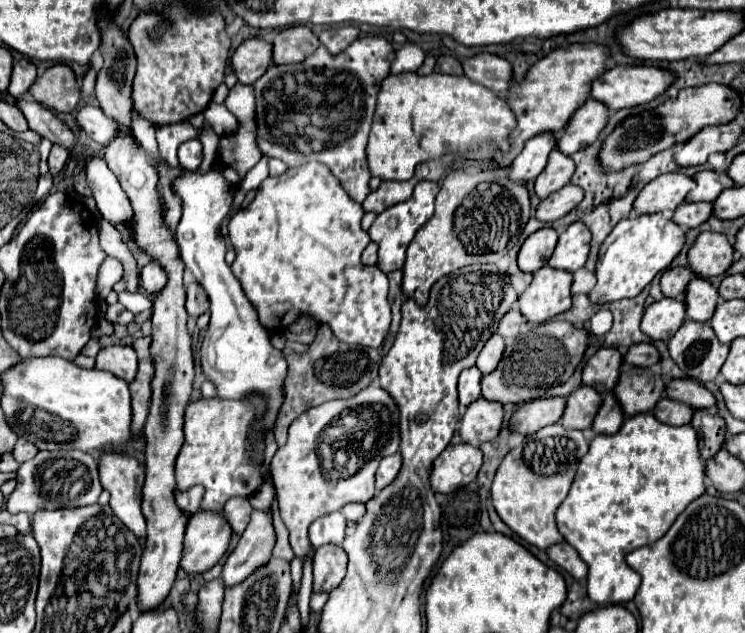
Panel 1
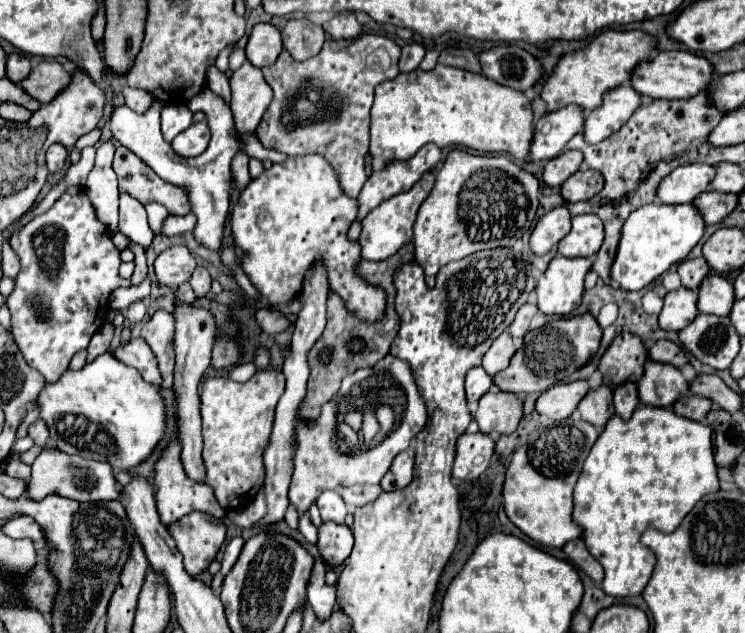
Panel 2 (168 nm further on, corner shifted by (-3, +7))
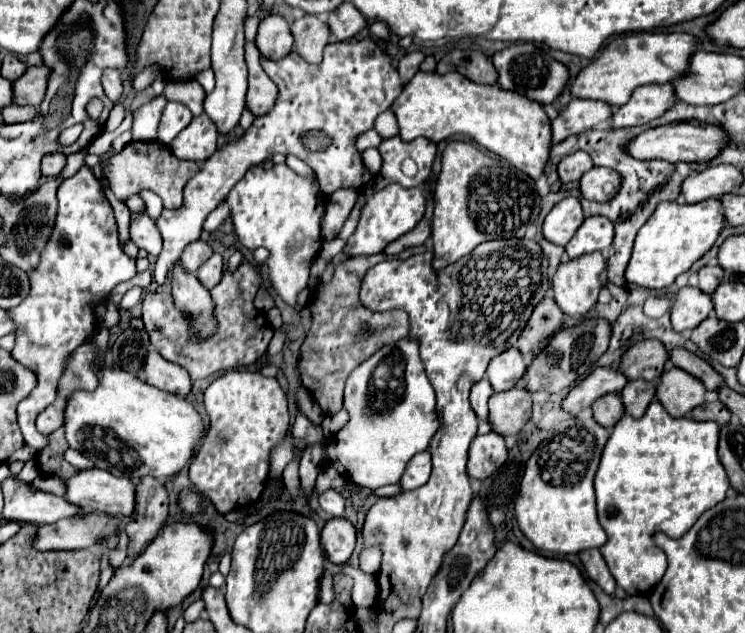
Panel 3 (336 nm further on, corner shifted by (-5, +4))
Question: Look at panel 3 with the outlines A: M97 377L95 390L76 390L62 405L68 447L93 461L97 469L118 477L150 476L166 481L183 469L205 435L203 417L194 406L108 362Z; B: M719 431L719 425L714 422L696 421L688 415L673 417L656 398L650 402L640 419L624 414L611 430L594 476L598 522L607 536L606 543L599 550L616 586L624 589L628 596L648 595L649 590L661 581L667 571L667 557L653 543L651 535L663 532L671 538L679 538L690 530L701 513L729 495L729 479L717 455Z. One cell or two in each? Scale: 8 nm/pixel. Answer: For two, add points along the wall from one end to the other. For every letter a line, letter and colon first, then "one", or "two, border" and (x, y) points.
A: one
B: one

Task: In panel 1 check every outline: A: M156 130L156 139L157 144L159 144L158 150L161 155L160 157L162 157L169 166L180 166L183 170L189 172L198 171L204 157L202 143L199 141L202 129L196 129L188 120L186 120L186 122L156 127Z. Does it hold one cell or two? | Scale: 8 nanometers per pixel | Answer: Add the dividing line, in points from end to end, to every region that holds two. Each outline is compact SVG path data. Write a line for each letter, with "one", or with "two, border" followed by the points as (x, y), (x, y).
A: two, border (198, 139), (187, 139), (178, 147), (177, 161), (179, 165)

